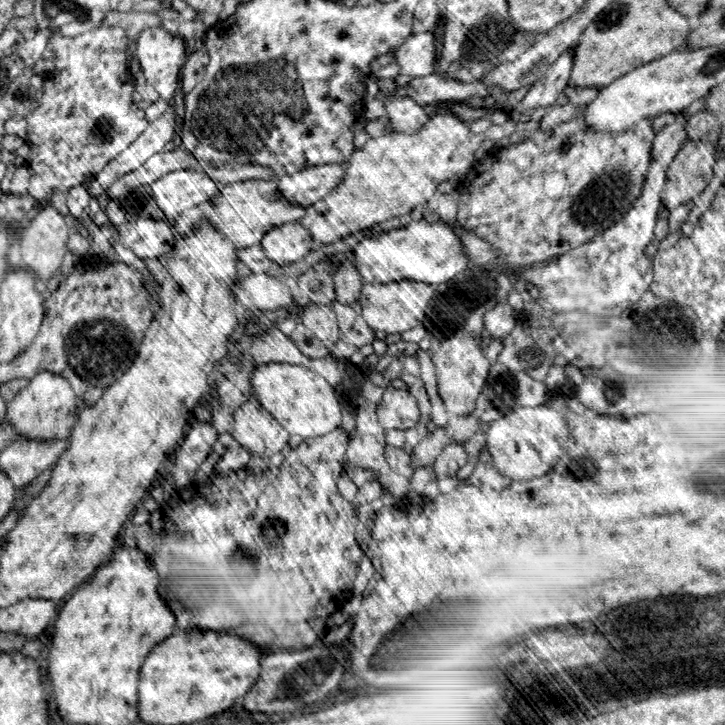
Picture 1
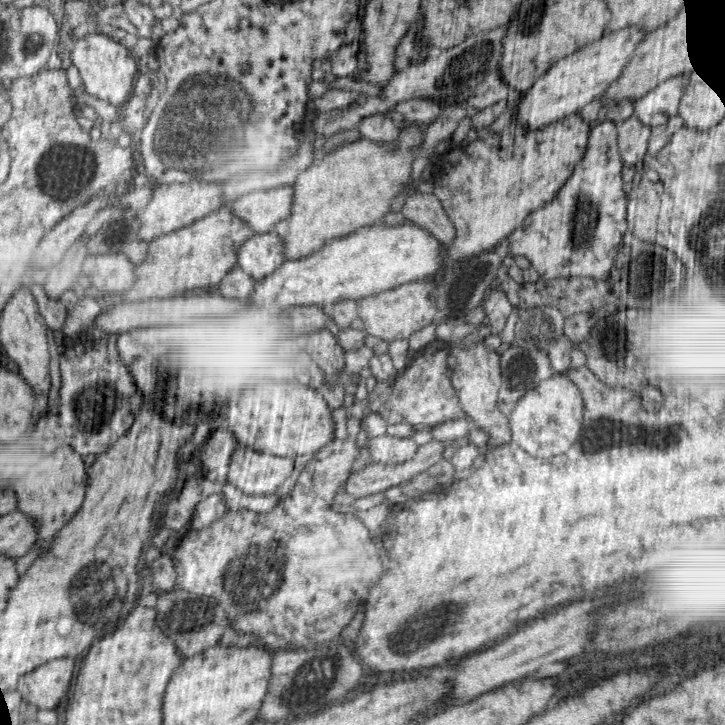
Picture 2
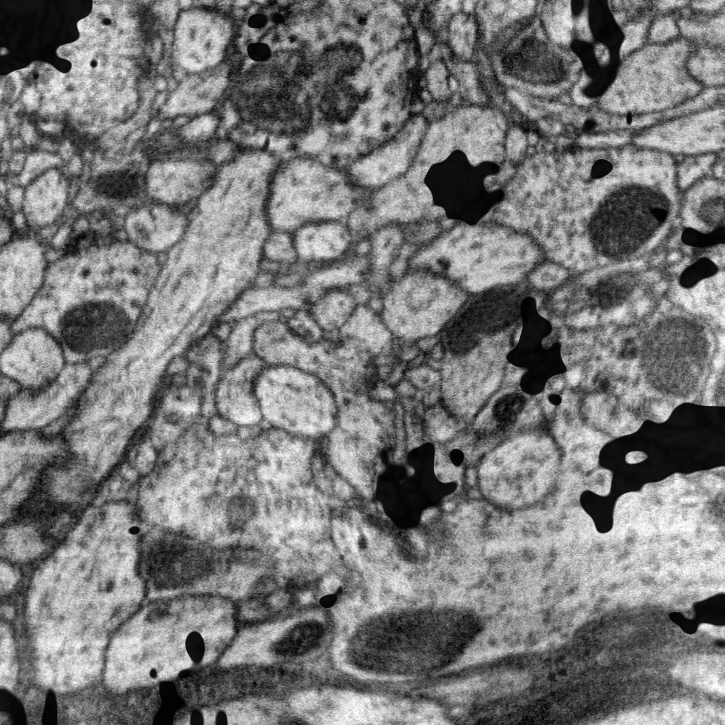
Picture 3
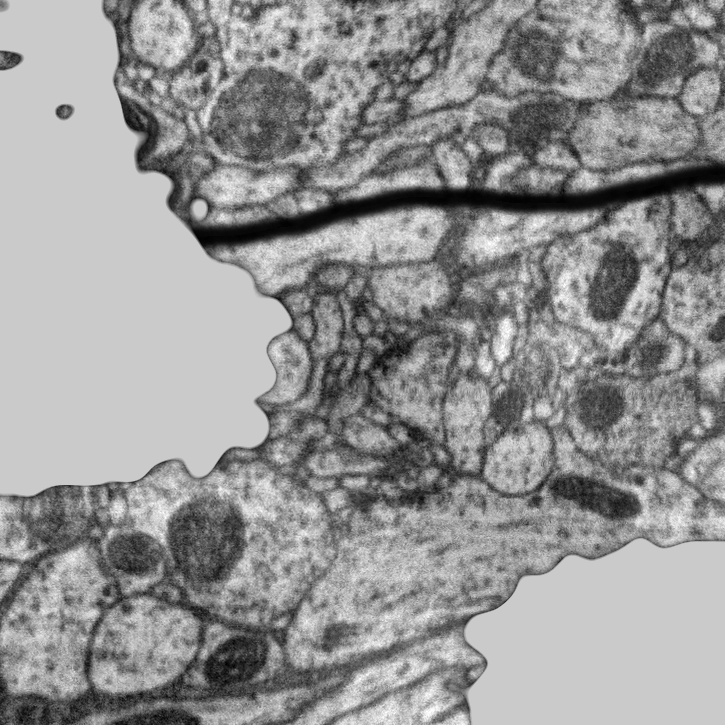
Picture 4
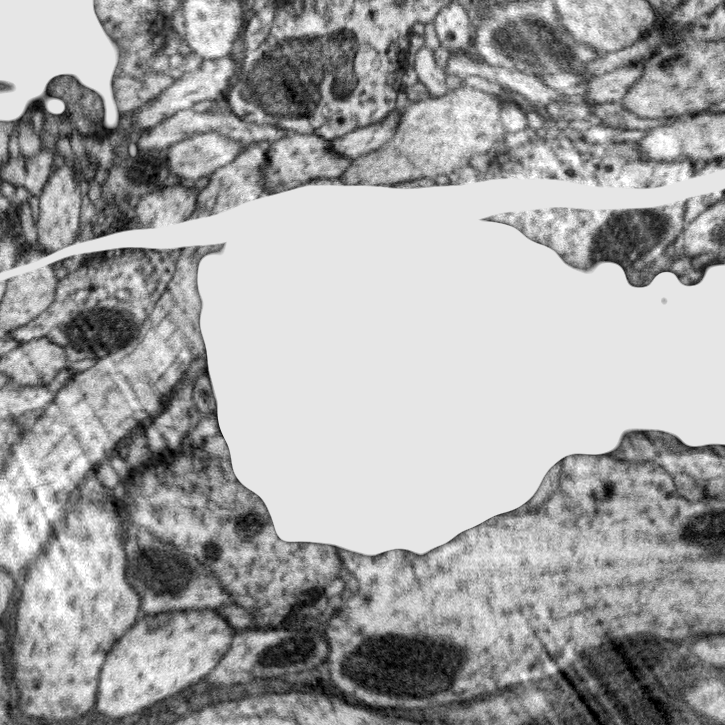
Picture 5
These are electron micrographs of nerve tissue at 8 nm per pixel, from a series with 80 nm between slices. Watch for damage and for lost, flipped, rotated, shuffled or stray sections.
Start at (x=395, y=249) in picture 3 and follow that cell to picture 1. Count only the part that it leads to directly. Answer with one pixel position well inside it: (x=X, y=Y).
(x=349, y=283)

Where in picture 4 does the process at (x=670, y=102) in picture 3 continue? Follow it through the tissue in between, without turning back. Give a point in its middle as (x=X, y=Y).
(x=657, y=129)

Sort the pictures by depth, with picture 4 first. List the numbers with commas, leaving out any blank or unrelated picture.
4, 2, 1, 5, 3

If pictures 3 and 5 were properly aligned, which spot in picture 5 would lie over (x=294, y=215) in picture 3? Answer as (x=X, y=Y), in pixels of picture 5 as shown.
(x=301, y=177)

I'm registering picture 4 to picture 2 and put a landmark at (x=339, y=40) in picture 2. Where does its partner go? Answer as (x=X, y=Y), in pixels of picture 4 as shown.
(x=432, y=41)

